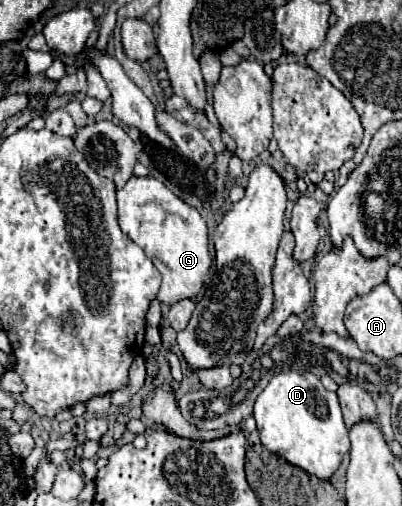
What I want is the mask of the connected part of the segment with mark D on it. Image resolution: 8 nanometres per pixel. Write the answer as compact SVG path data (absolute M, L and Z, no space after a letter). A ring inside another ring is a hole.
M287 371L275 375L257 395L253 417L265 449L319 479L329 479L349 451L347 427L341 417L337 393L327 391L313 373Z

